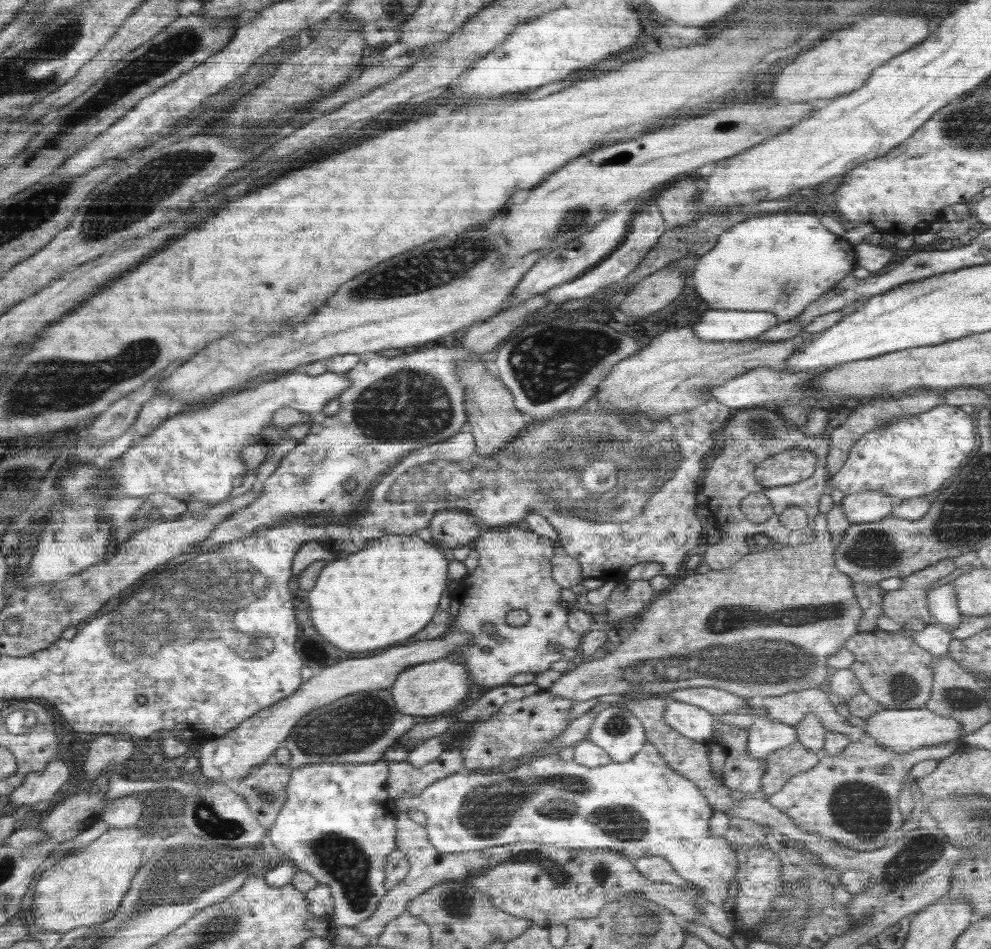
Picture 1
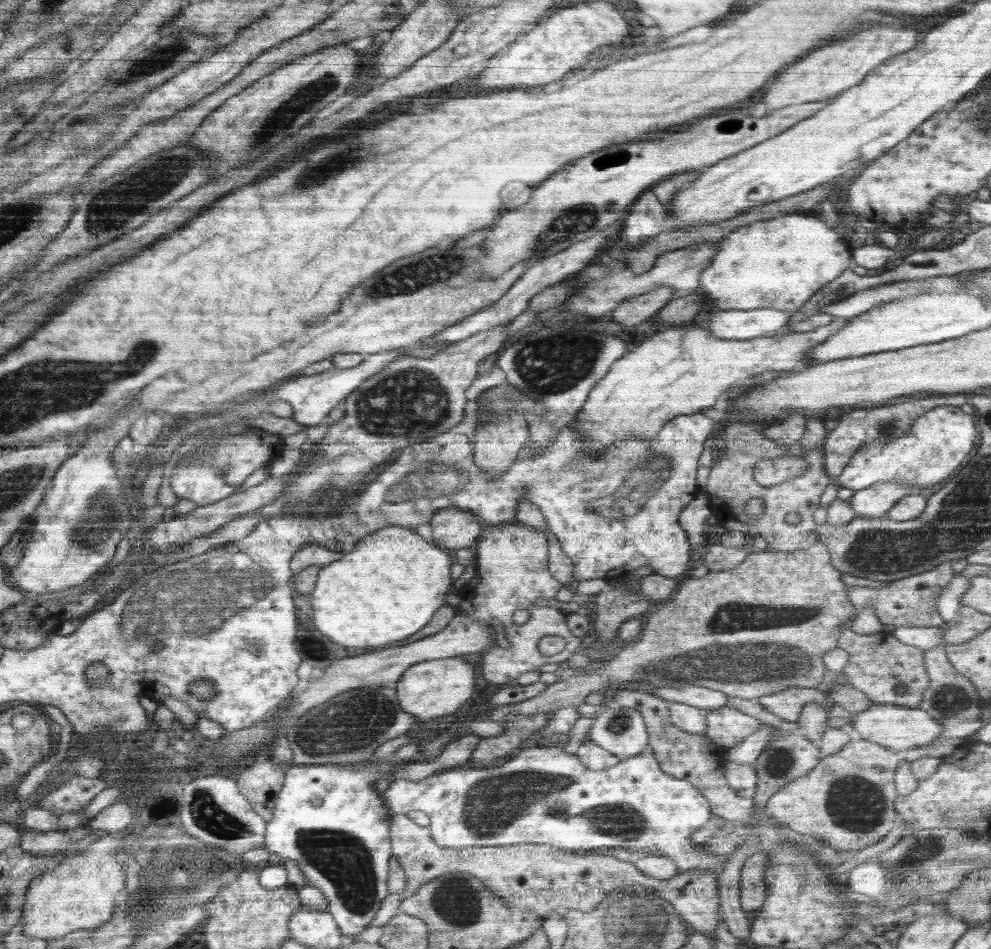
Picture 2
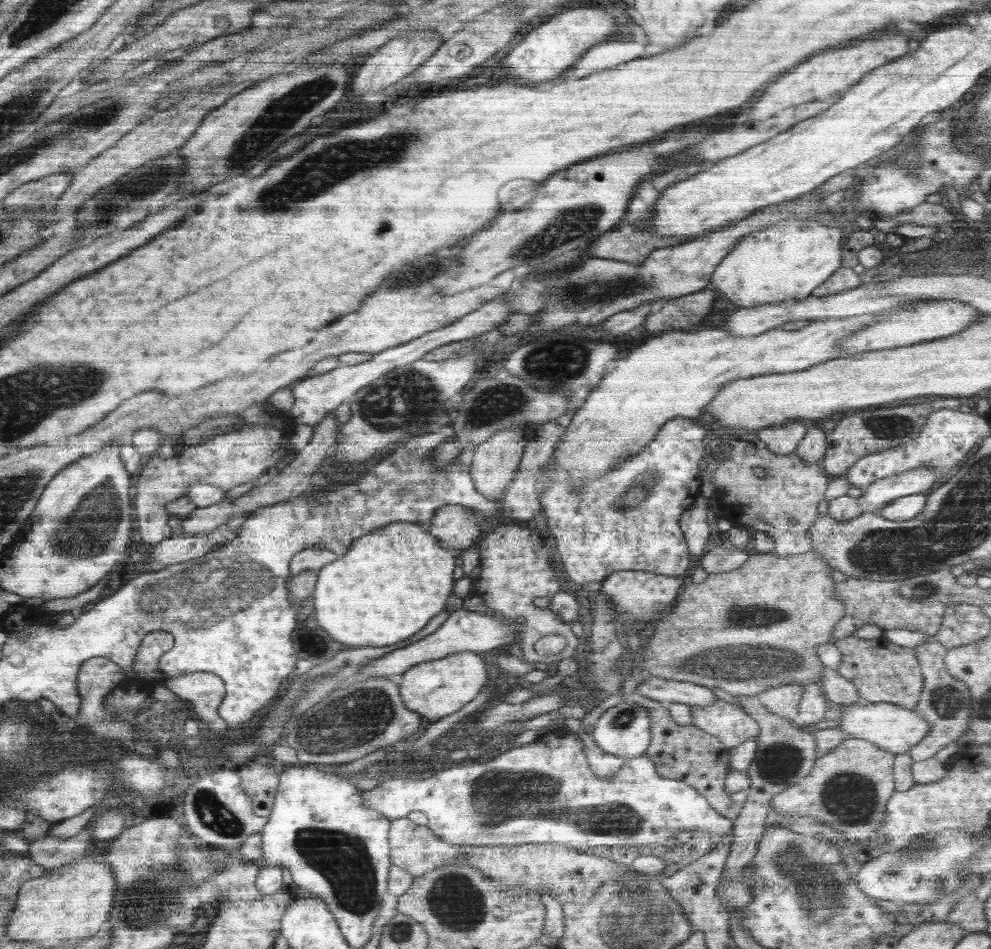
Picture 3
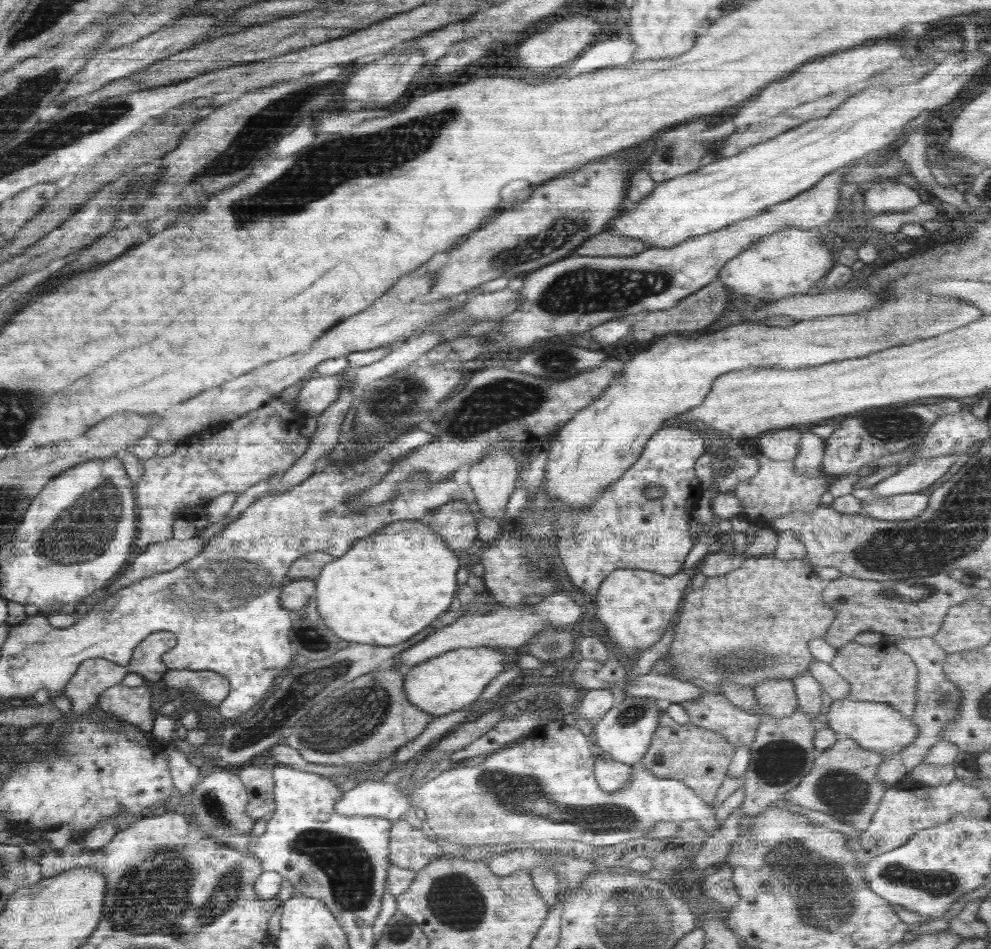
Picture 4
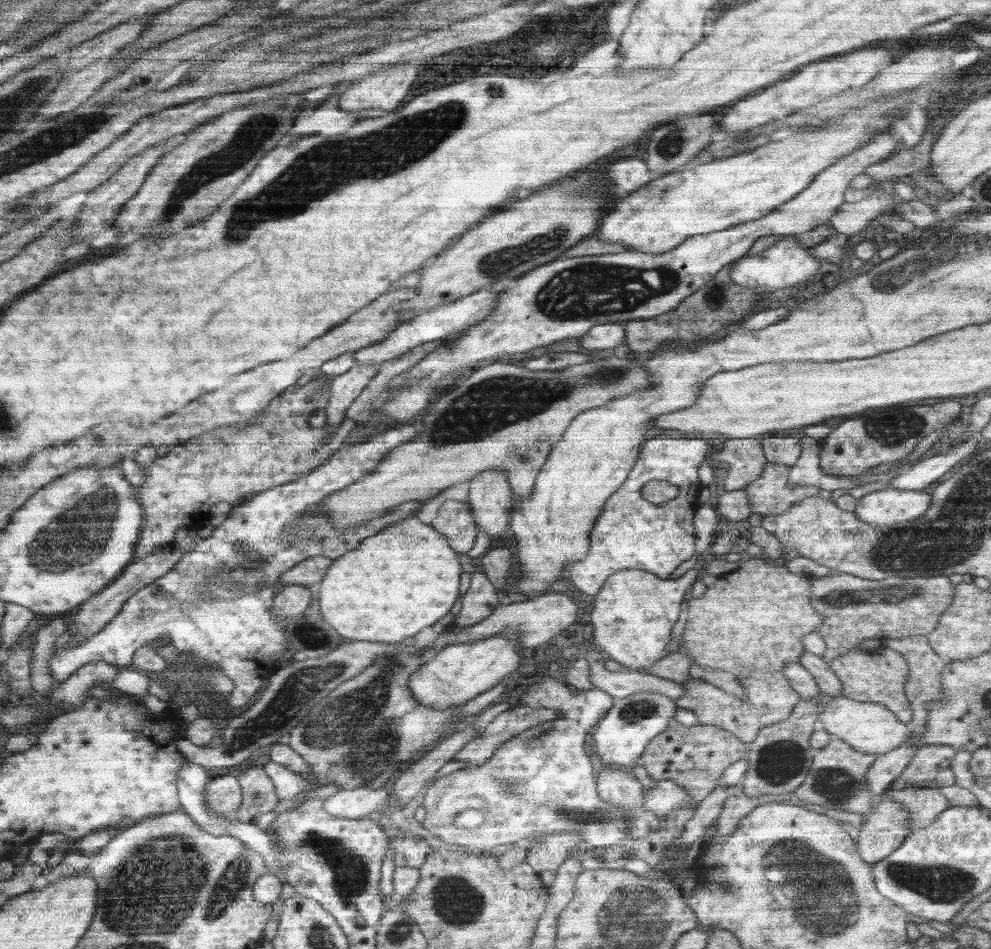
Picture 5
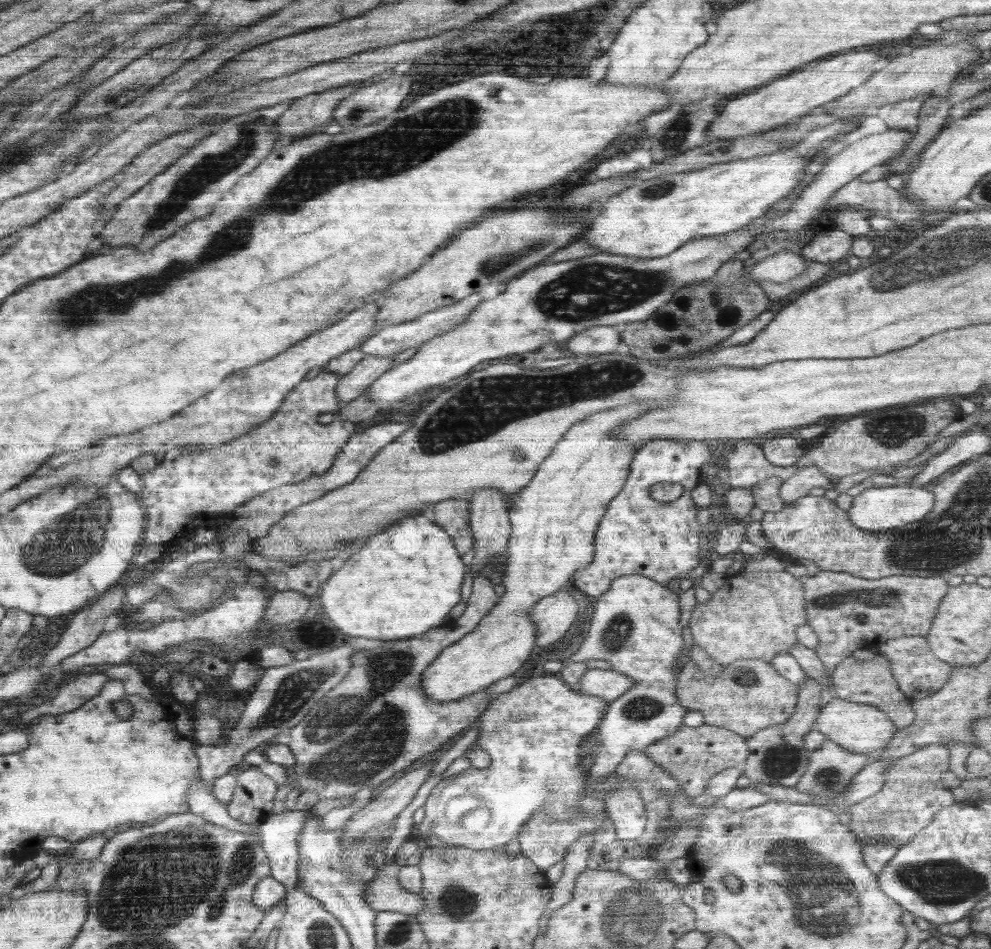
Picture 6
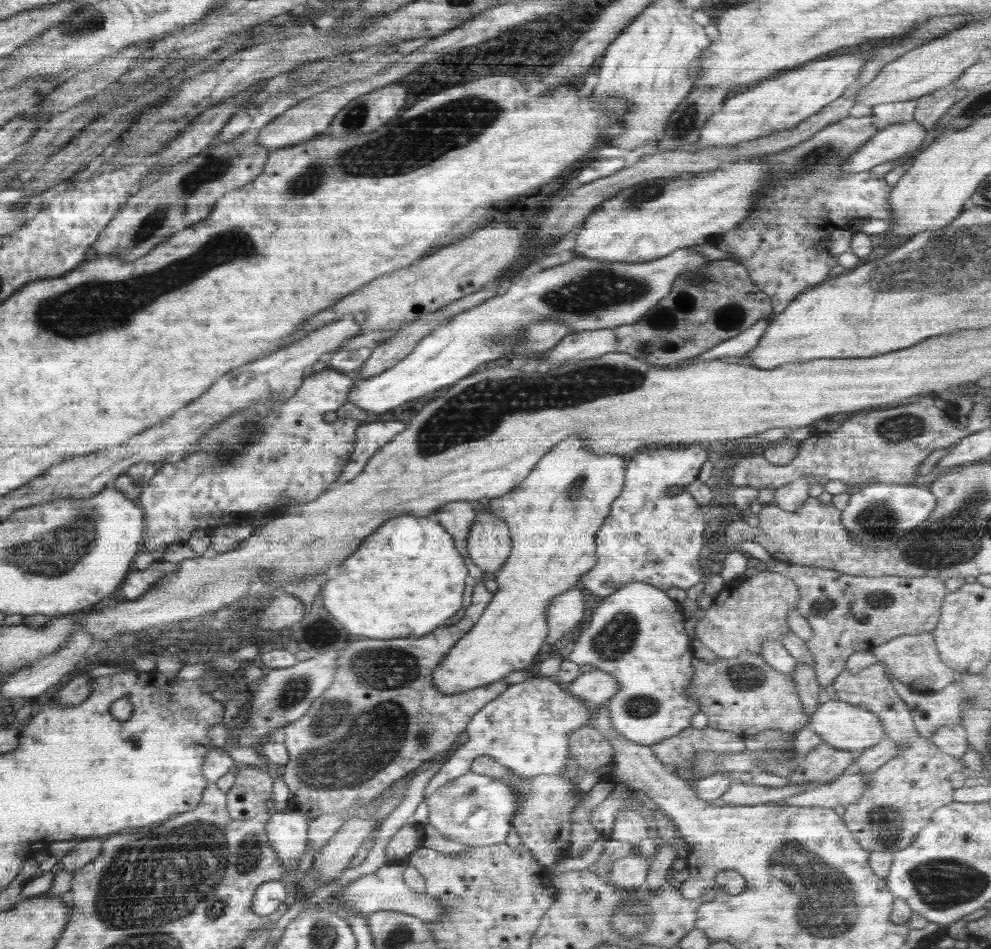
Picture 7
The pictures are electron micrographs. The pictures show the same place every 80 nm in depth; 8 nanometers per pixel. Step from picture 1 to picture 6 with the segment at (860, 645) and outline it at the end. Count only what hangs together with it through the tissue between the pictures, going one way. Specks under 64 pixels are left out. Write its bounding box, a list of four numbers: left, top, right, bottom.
[831,654,915,731]

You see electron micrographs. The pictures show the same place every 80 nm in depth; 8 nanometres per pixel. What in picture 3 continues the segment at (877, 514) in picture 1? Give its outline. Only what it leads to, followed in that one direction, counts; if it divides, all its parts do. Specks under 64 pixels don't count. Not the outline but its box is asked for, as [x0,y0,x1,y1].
[858,467,938,513]

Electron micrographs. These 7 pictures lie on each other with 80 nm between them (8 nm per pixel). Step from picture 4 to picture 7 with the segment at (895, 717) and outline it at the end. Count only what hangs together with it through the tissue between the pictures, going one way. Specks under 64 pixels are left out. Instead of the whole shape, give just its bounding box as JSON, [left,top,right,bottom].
[807,697,886,754]

